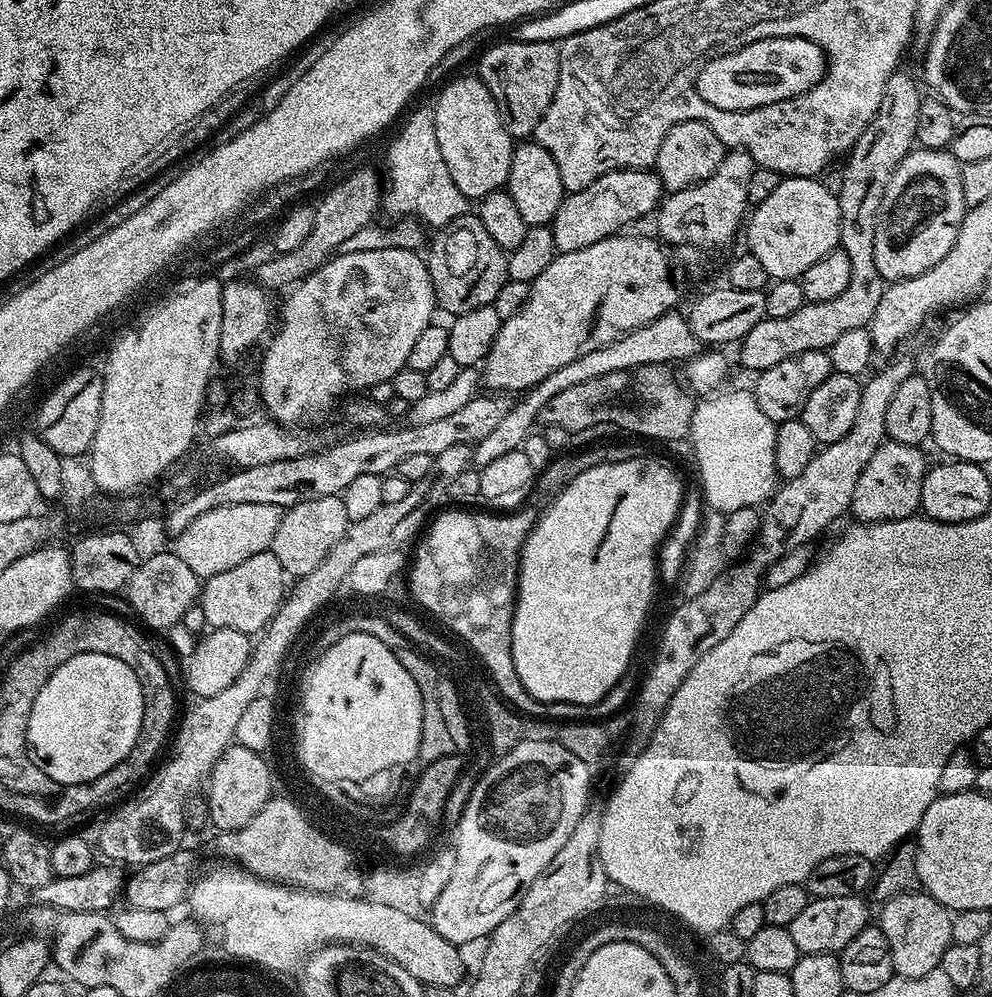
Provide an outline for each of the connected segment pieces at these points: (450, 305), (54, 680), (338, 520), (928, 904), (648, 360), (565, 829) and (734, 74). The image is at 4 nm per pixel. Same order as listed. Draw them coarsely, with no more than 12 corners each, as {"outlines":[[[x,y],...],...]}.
{"outlines":[[[479,215],[435,234],[426,263],[437,305],[492,305],[508,258]],[[108,654],[62,662],[27,747],[61,786],[134,750],[142,686]],[[340,496],[283,509],[271,551],[310,574],[349,526]],[[923,890],[879,905],[894,973],[940,967],[953,913]],[[673,310],[546,374],[472,449],[472,464],[523,449],[562,390],[700,355]],[[555,739],[497,755],[454,829],[430,923],[457,946],[510,918],[590,807]],[[762,38],[709,60],[696,93],[745,112],[802,95],[824,51]]]}

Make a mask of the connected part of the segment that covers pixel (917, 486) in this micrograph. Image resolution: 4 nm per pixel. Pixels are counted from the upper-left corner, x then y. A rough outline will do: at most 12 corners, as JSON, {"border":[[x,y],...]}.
{"border":[[885,439],[854,485],[861,524],[921,511],[930,460]]}

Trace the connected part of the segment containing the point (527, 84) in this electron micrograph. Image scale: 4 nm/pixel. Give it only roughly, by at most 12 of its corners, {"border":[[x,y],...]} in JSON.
{"border":[[555,43],[496,44],[478,78],[514,138],[558,90]]}

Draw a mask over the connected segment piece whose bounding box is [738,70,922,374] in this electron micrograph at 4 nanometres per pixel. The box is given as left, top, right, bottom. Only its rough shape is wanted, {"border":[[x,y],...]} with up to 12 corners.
{"border":[[886,78],[846,156],[839,247],[850,286],[766,318],[738,344],[752,374],[871,325],[886,281],[876,220],[916,144],[918,80]]}

